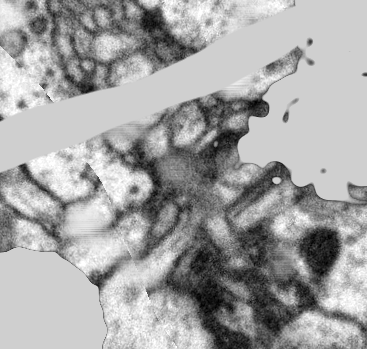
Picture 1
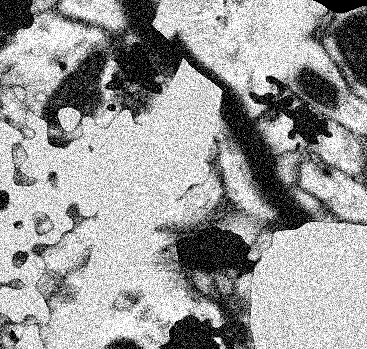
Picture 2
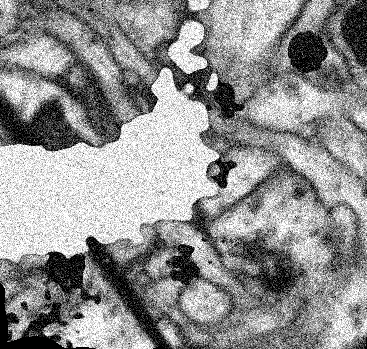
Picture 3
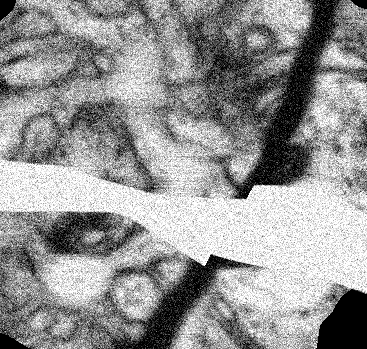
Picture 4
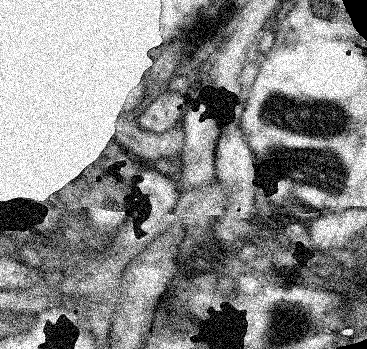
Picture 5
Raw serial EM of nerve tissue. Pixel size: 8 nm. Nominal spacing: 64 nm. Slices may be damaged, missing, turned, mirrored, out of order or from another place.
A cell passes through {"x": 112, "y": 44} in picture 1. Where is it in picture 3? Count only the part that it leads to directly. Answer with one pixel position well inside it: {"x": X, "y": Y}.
{"x": 260, "y": 321}

